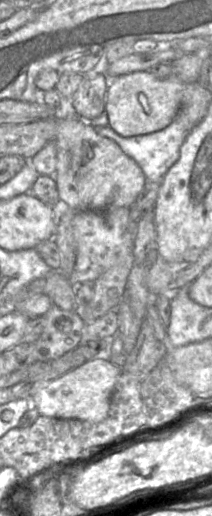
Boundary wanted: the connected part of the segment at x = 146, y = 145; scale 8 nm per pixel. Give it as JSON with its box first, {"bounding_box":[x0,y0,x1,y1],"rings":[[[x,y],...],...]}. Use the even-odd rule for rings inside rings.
{"bounding_box":[89,111,187,182],"rings":[[[104,111],[99,117],[89,121],[100,136],[116,142],[123,152],[131,157],[142,169],[147,182],[160,182],[173,166],[180,156],[180,147],[187,136],[187,130],[183,126],[183,119],[181,120],[180,114],[176,115],[174,120],[164,129],[144,135],[137,135],[133,137],[123,137],[116,133],[111,127],[108,126],[108,116]]]}

